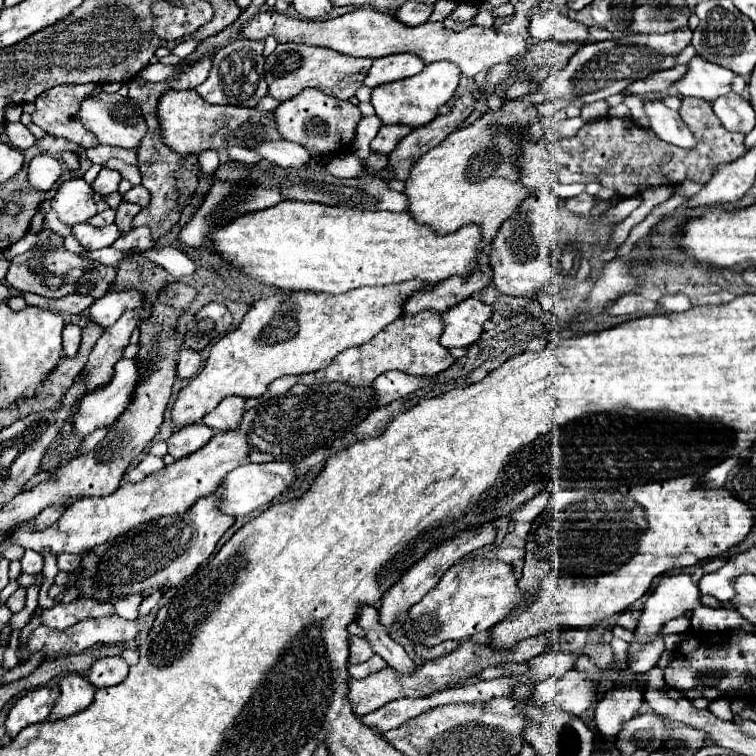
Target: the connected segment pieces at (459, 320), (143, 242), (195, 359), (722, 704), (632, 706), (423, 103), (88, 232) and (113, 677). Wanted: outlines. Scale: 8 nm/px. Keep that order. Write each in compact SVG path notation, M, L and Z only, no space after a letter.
M473 297L447 309L441 315L445 325L445 331L441 335L441 345L447 349L469 347L479 339L479 335L483 333L483 323L491 319L491 315L493 307Z
M135 227L127 235L119 237L113 243L113 247L119 249L119 251L129 251L129 249L141 249L141 251L145 251L145 249L153 249L155 241L151 237L149 227Z
M183 347L179 353L179 363L177 363L177 377L179 379L191 379L201 365L201 353L193 351L189 347Z
M719 697L719 699L711 701L709 709L711 709L711 713L713 713L715 717L719 717L719 719L733 719L731 709L729 709L729 699L727 699L727 697Z
M613 687L609 689L595 707L595 729L601 739L615 741L619 729L637 715L643 703L639 687Z
M431 63L425 65L419 75L395 81L391 85L387 83L383 87L375 87L371 93L375 115L383 121L383 125L409 125L411 129L419 129L431 123L437 117L437 109L453 97L459 85L459 75L461 71L453 63Z
M77 223L71 227L71 235L85 247L85 251L97 251L97 249L109 247L119 237L119 231L117 231L117 225L97 229L89 223Z
M103 657L93 663L87 679L95 687L111 687L121 683L127 677L127 673L129 673L129 665L125 663L123 657Z

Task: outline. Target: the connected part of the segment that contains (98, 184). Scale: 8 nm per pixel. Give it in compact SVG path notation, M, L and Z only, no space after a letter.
M103 167L103 169L99 171L99 175L97 175L97 179L93 181L91 187L93 187L95 193L99 193L99 195L105 197L105 195L111 195L111 193L117 191L119 181L121 181L121 175L119 175L117 171Z

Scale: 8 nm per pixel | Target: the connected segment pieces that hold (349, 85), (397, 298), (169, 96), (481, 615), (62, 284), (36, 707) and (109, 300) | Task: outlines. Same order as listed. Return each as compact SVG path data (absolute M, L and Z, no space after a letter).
M281 43L277 49L267 57L267 85L269 95L273 95L279 101L287 101L295 97L295 93L315 87L323 93L337 97L337 99L351 99L355 91L363 85L363 79L367 77L367 71L371 67L371 59L359 59L351 55L335 53L333 49L323 49L315 45L303 45L303 43Z
M399 283L391 287L363 287L349 291L347 295L327 295L327 293L281 293L267 299L257 301L247 315L243 317L241 325L233 331L229 331L223 339L219 339L211 347L211 355L205 361L205 367L189 381L187 387L179 391L179 397L171 411L173 427L179 429L189 423L197 423L207 415L213 407L219 405L221 399L229 395L237 395L243 399L261 397L269 383L283 375L303 375L313 373L319 369L329 367L329 363L345 349L359 347L373 339L381 329L385 329L395 317L401 317L403 313L403 301L407 293L413 293L417 289L425 289L423 283Z
M167 91L159 99L157 117L163 131L163 141L179 155L199 155L207 149L219 151L233 145L251 149L263 141L283 139L277 131L273 113L237 105L209 105L195 91Z
M467 559L455 563L441 581L417 603L409 609L409 619L405 623L405 631L413 637L415 643L425 647L435 647L443 641L461 641L469 639L475 633L489 631L503 617L507 617L519 603L525 593L517 585L517 577L513 565L503 563L499 559Z
M39 231L39 243L35 249L11 259L11 267L5 275L5 283L11 289L17 289L21 293L37 293L43 297L59 299L69 293L75 293L75 283L83 275L87 267L91 267L93 261L81 259L75 253L69 253L63 249L63 237L49 235L45 231Z
M41 687L41 689L29 691L21 699L17 699L5 719L5 729L7 729L9 737L15 739L19 735L19 731L23 731L25 727L45 721L53 709L57 697L59 697L57 687L51 687L51 689Z
M109 291L107 295L97 299L85 311L85 319L87 321L91 319L97 325L101 325L103 329L107 329L121 317L123 311L139 309L141 305L143 305L143 299L141 299L139 291L131 291L131 293L113 293L113 291Z

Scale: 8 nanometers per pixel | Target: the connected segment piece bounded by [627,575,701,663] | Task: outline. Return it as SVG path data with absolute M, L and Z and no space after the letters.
M671 575L671 577L661 577L659 585L653 589L653 593L649 595L645 607L643 607L643 615L639 619L637 629L633 631L633 641L629 643L627 649L627 663L631 663L631 655L629 653L639 653L645 649L647 643L653 643L655 639L659 639L663 635L663 625L671 619L681 617L685 611L693 611L695 607L699 607L699 587L695 585L695 581L691 579L691 575Z

